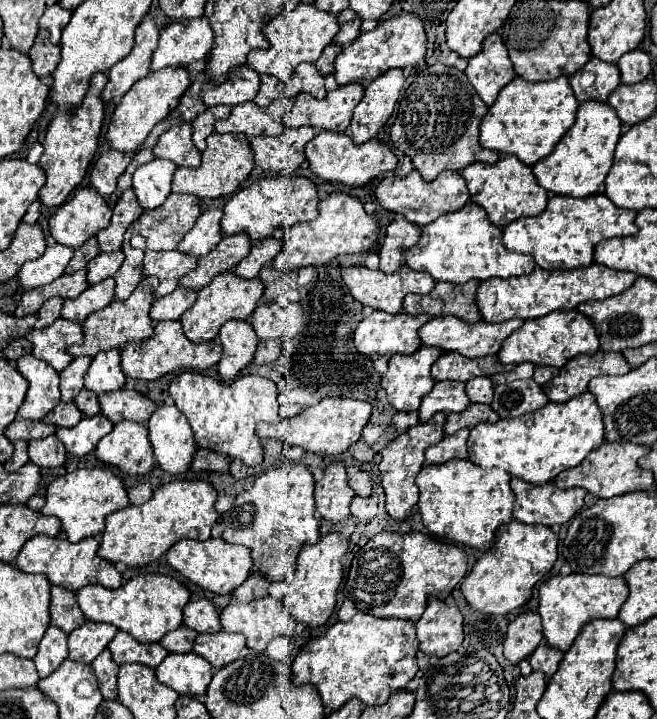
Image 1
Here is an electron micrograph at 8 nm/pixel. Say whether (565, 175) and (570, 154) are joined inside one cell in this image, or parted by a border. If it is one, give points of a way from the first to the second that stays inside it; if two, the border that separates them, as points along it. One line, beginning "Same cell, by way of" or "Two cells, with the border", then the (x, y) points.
Same cell, by way of (567, 165)

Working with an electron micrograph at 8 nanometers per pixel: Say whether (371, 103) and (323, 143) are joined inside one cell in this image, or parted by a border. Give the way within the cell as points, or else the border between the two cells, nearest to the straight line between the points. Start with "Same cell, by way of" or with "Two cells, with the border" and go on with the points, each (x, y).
Two cells, with the border (347, 131), (349, 132), (350, 136), (352, 136), (353, 141), (356, 144), (366, 143), (371, 139), (379, 137)

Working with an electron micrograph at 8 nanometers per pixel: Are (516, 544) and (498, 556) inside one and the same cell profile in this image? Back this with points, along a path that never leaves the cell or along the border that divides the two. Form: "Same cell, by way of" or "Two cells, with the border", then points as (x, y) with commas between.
Same cell, by way of (505, 551)

